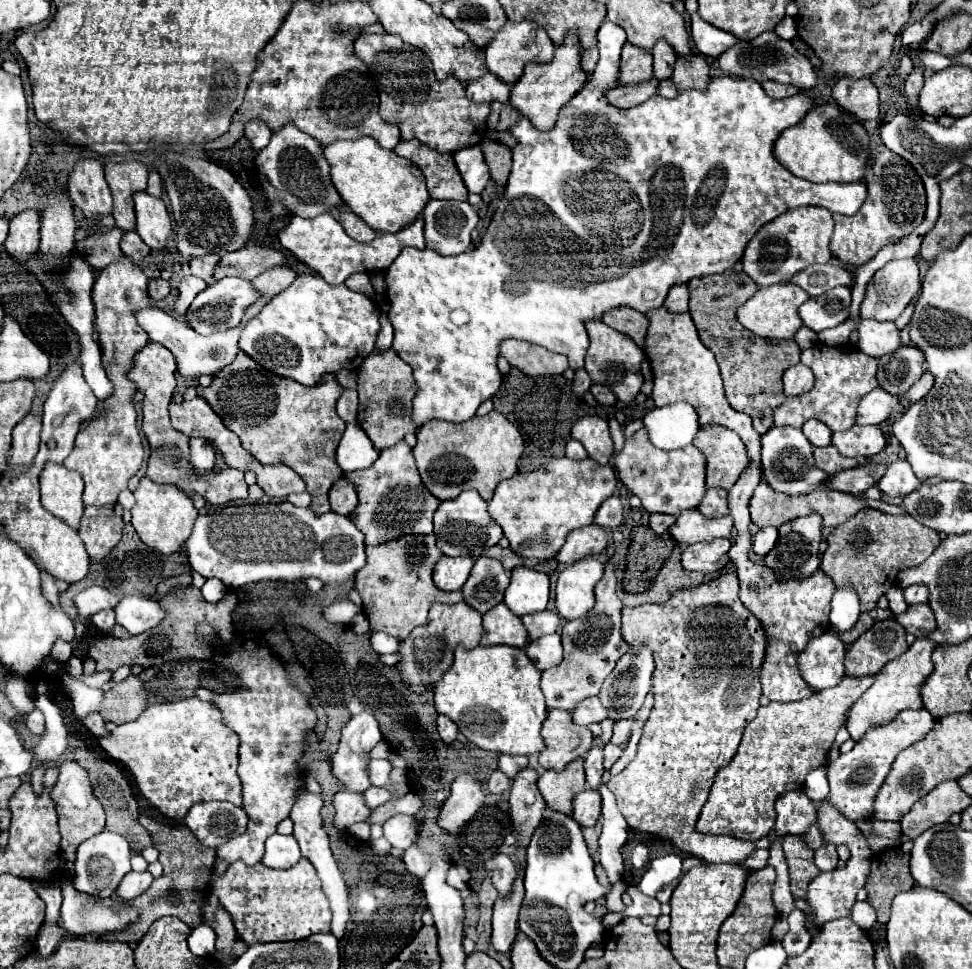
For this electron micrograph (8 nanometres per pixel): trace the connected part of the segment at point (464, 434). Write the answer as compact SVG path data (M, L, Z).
M492 410L486 416L474 416L462 424L452 424L452 422L444 422L444 420L430 420L428 424L424 424L418 432L416 432L416 446L414 450L414 458L416 458L416 466L420 472L420 478L424 480L424 486L440 500L452 500L456 498L460 492L474 488L480 492L480 496L488 502L496 490L496 486L506 480L512 478L516 474L516 466L518 460L522 456L524 450L524 442L520 436L520 430L500 412Z

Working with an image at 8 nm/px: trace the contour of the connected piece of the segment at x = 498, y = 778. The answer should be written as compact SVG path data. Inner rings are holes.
M494 770L490 774L490 792L492 794L502 794L508 788L510 788L510 778L506 774L502 774L500 770Z

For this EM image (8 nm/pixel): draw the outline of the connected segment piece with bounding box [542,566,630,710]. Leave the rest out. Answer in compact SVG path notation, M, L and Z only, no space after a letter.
M606 566L604 578L596 584L596 606L582 620L566 622L562 628L564 658L556 668L542 674L542 692L546 696L546 706L572 710L578 702L588 696L598 696L604 680L614 670L616 662L628 652L628 644L620 634L620 612L622 600L616 596L616 576L614 568Z

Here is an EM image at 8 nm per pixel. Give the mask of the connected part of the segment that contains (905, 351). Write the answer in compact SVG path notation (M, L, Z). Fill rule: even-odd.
M900 346L878 360L878 384L888 394L902 396L924 374L924 356L916 346Z

